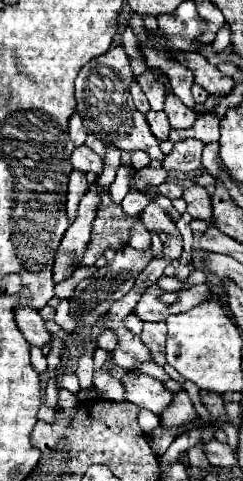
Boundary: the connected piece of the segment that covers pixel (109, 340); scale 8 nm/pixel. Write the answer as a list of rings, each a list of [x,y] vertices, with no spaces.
[[[107,330],[107,332],[103,332],[101,336],[99,336],[99,340],[97,340],[97,346],[99,348],[103,348],[103,350],[107,350],[107,352],[112,353],[117,345],[117,338],[115,338],[115,334],[111,332],[111,330]]]

